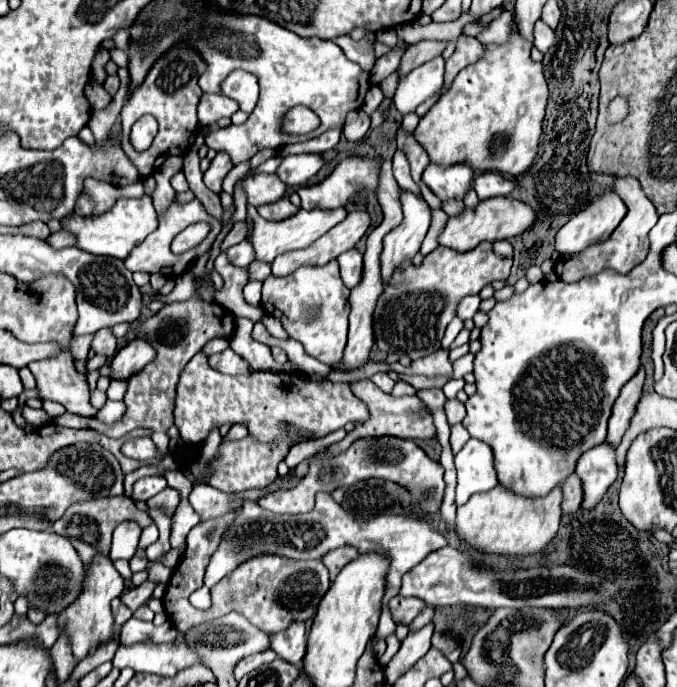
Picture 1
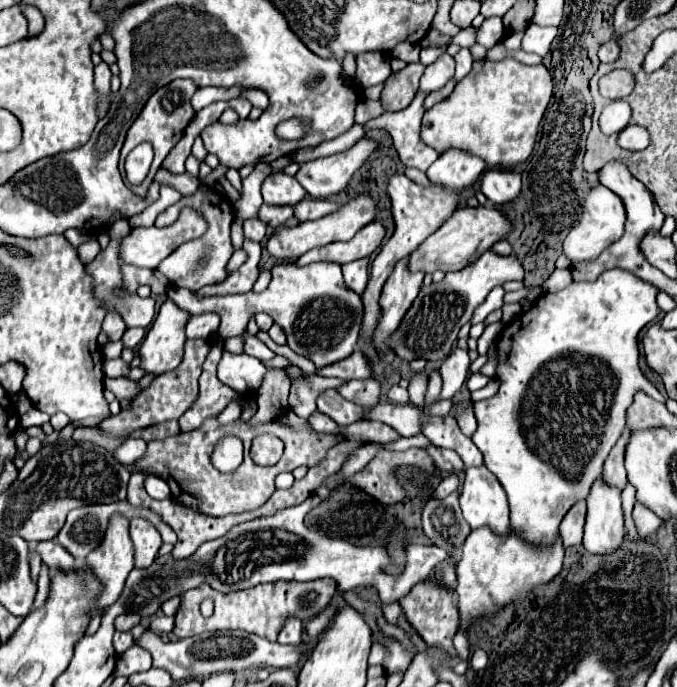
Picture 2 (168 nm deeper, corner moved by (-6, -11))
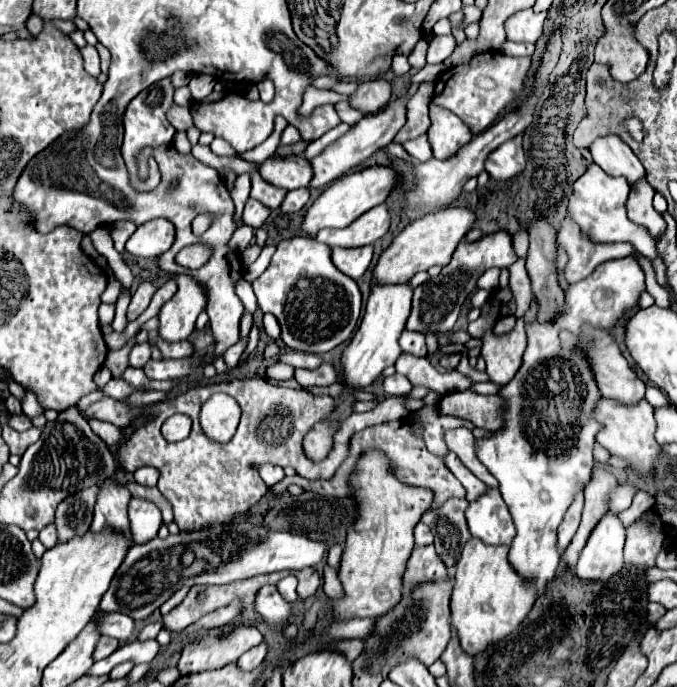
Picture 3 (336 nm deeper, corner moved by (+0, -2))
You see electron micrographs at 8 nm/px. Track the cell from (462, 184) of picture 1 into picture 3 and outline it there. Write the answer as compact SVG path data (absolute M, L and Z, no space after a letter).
M431 106L431 128L427 134L433 156L439 160L453 158L473 138L471 130L455 114L439 106Z

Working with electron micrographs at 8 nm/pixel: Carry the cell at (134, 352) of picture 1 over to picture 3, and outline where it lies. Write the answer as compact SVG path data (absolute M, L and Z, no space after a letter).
M173 276L179 290L159 310L159 336L167 342L183 342L195 330L199 312L205 310L205 292L191 276Z

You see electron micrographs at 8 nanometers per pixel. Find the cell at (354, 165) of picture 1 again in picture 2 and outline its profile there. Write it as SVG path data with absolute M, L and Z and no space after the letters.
M303 199L299 201L293 211L295 211L295 217L299 221L309 221L309 219L319 219L319 217L325 217L329 213L333 213L339 205L337 203L331 203L331 201L317 201L317 199Z

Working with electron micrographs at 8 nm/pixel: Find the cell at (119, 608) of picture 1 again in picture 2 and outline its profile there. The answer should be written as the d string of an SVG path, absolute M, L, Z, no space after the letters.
M127 631L127 633L115 633L115 637L113 637L113 645L115 645L115 651L121 655L121 653L125 653L131 645L133 645L133 637L131 637L131 633Z

